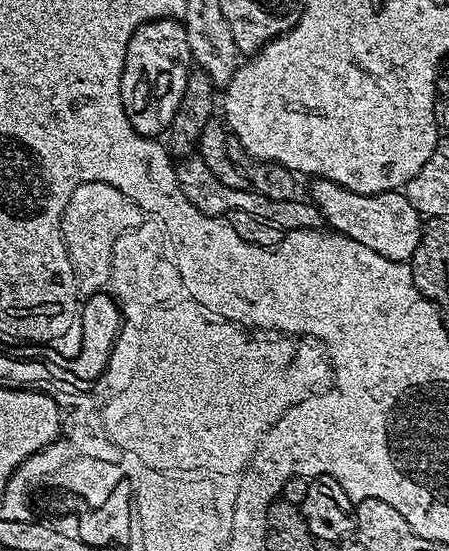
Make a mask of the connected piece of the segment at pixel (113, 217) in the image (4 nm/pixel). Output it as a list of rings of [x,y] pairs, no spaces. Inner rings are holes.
[[[85,183],[77,187],[62,215],[67,239],[71,241],[75,254],[75,266],[79,267],[78,275],[82,275],[82,287],[86,287],[86,291],[98,291],[98,287],[110,287],[110,291],[117,291],[113,284],[118,239],[126,239],[126,235],[142,231],[142,227],[151,223],[154,216],[147,215],[138,204],[130,207],[118,191],[110,191],[107,183]]]

